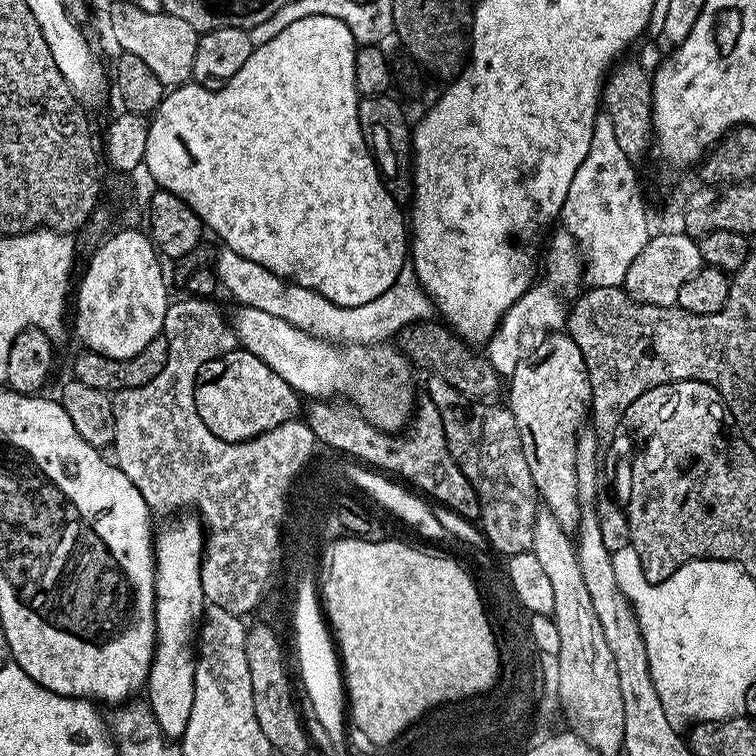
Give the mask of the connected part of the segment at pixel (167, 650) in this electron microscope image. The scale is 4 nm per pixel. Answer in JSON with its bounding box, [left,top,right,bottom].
[146,515,206,742]

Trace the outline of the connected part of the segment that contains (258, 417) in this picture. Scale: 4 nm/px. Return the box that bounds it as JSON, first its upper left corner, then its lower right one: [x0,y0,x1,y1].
[194,350,302,442]

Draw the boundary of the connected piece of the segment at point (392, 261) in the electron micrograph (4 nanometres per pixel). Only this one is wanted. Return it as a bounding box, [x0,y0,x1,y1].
[143,16,410,306]

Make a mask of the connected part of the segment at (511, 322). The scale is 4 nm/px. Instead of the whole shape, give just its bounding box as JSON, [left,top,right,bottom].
[486,284,568,378]

